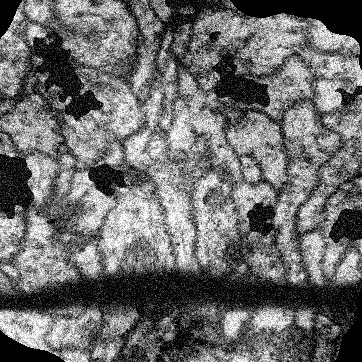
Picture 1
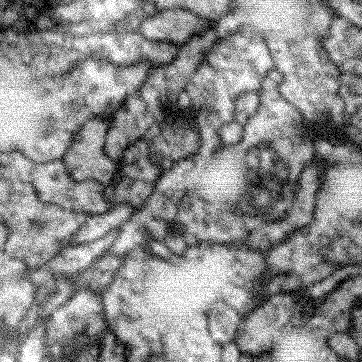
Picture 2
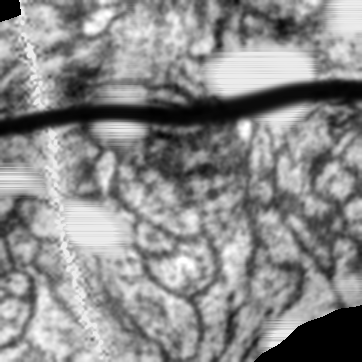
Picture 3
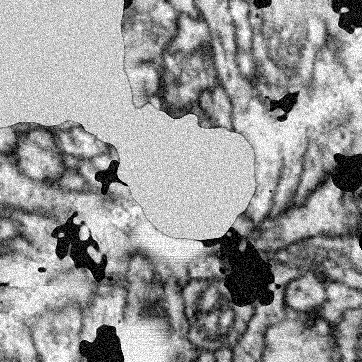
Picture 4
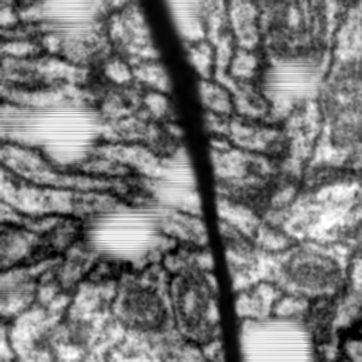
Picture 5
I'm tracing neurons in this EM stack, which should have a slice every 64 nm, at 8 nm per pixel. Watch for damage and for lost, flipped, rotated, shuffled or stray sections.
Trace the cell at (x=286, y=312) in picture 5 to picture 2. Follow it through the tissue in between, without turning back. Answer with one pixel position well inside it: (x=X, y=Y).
(x=277, y=323)

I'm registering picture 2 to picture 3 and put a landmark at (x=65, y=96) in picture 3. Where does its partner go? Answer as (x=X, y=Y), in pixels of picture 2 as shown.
(x=318, y=116)

